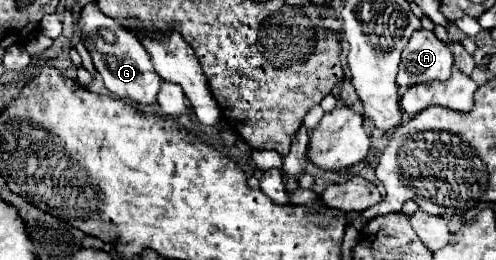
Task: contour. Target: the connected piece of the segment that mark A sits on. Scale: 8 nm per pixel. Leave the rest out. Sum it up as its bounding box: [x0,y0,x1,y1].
[396,30,452,88]

